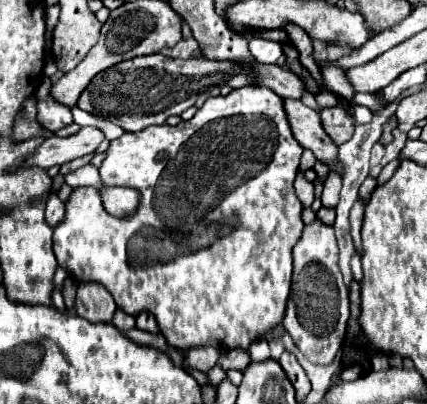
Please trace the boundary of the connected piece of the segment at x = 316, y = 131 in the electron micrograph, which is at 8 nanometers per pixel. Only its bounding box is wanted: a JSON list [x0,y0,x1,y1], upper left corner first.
[283,99,337,167]

